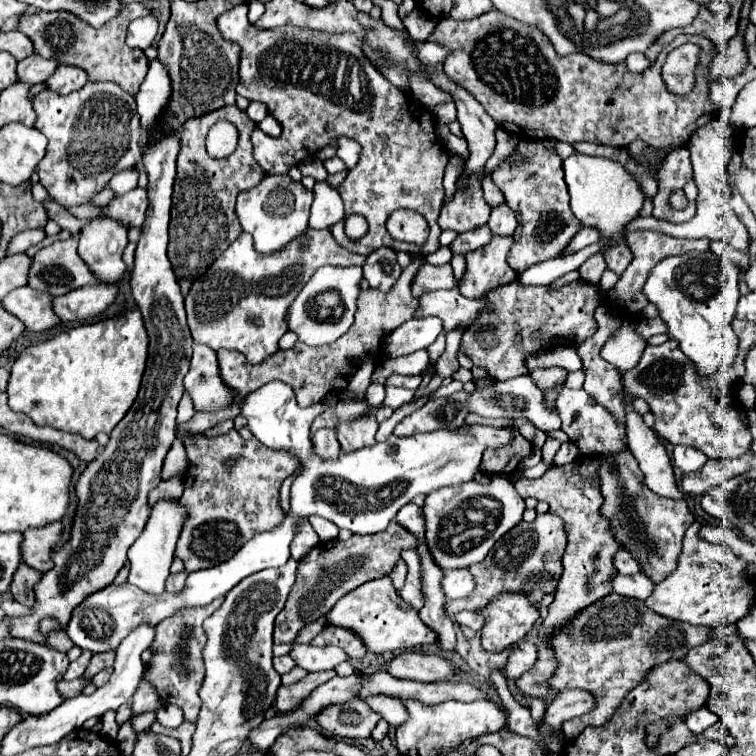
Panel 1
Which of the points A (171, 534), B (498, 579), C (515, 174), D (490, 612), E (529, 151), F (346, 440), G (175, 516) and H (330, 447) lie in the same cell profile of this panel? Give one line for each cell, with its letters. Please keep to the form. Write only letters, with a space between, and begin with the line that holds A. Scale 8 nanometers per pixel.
A G
B
C E
D
F
H

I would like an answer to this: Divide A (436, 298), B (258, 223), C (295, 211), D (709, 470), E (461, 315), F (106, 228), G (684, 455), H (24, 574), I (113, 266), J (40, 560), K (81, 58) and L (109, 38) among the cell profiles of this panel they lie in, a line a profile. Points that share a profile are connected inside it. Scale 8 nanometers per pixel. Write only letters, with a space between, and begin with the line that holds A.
A E
B C
D
F I
G
H
J
K L

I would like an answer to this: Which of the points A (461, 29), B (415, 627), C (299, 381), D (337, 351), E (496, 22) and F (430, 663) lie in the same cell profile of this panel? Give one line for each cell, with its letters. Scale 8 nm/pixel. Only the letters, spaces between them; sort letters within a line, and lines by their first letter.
A E
B
C D
F

